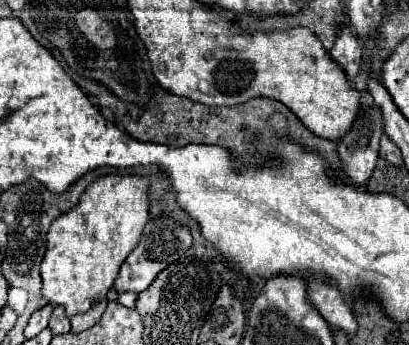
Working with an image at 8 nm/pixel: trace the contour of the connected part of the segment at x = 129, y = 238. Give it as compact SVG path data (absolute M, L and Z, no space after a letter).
M100 176L84 190L72 210L52 222L42 260L42 296L52 306L60 304L68 316L76 316L106 298L122 262L138 244L148 222L148 190L150 180L146 176Z

